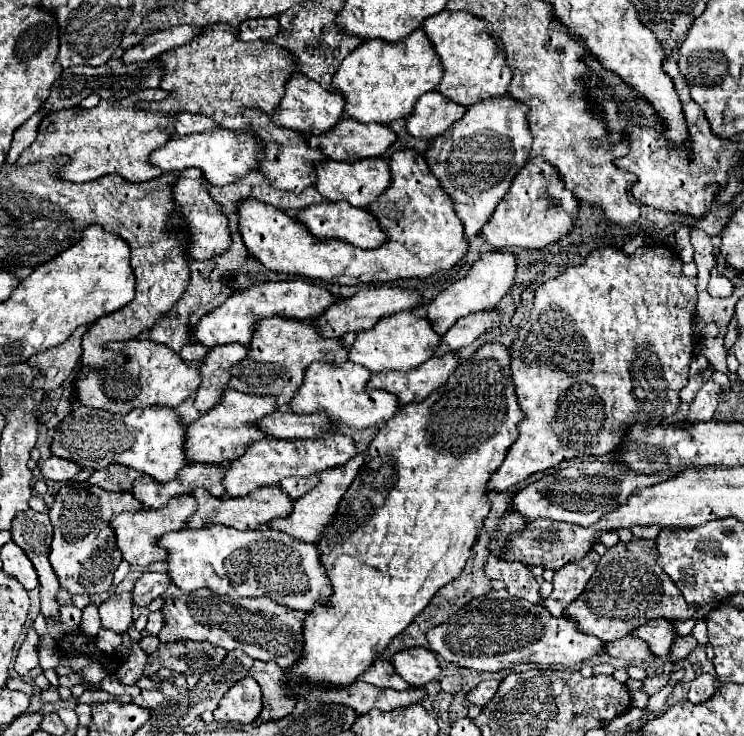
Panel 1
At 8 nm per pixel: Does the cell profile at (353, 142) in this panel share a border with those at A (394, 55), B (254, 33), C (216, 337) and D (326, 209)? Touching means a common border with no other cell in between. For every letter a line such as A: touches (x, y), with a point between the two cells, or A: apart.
A: touches (366, 122)
B: apart
C: apart
D: apart

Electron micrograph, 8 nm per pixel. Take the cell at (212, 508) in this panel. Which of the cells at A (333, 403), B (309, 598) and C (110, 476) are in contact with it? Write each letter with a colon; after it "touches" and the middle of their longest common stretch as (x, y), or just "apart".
A: apart
B: touches (226, 525)
C: apart

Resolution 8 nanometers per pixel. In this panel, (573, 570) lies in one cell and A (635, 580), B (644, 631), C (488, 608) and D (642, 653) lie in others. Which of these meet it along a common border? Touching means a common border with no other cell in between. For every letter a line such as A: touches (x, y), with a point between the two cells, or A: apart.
A: touches (584, 589)
B: apart
C: touches (551, 613)
D: apart

